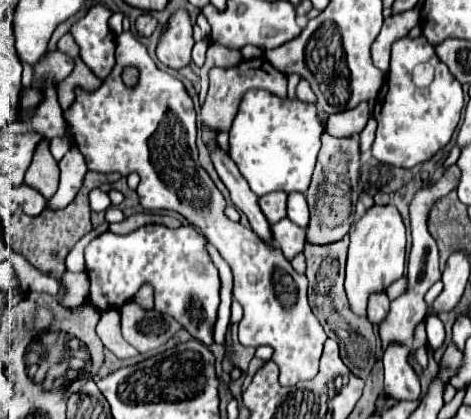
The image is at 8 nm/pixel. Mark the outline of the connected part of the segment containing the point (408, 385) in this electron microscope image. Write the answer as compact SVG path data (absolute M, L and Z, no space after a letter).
M389 343L383 355L385 391L387 391L387 397L397 397L397 401L421 397L419 377L407 363L409 351L411 347L405 343Z

